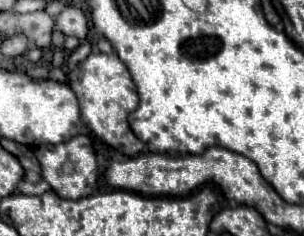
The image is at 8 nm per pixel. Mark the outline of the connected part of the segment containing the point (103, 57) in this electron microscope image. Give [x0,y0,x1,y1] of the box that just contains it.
[68,53,146,157]

